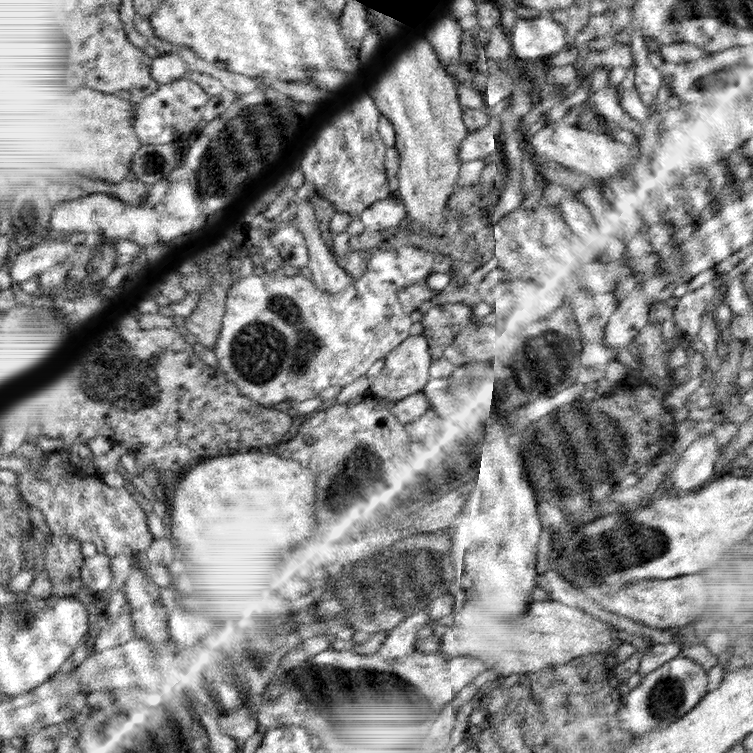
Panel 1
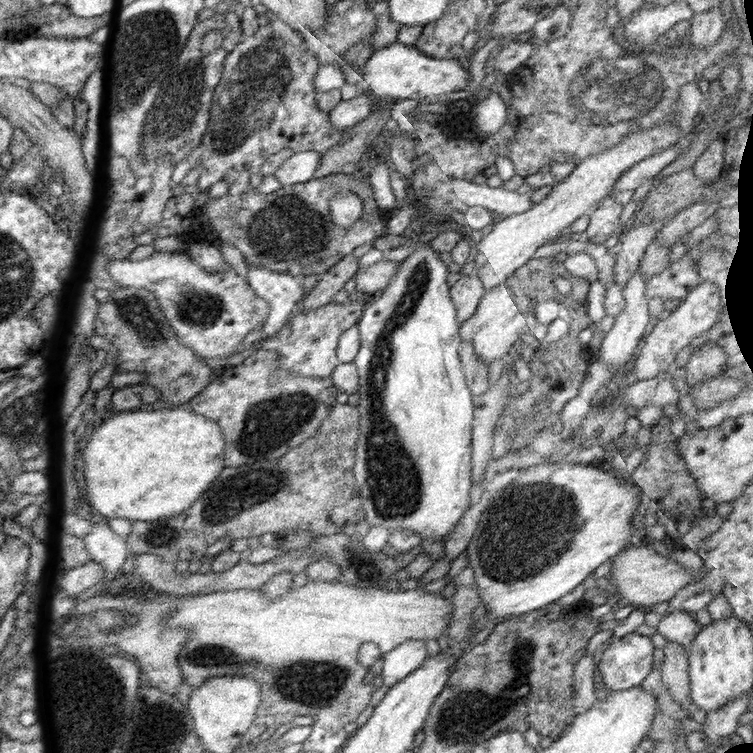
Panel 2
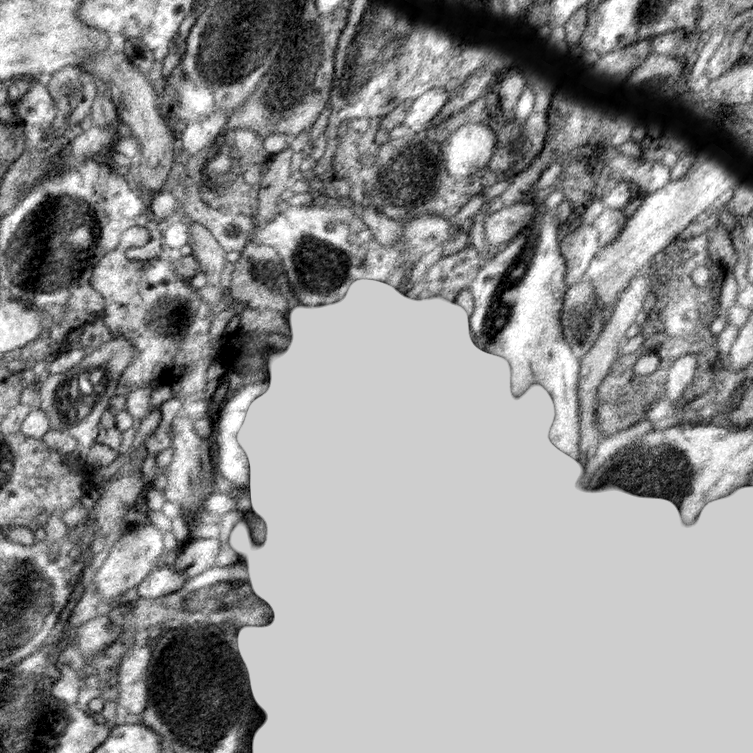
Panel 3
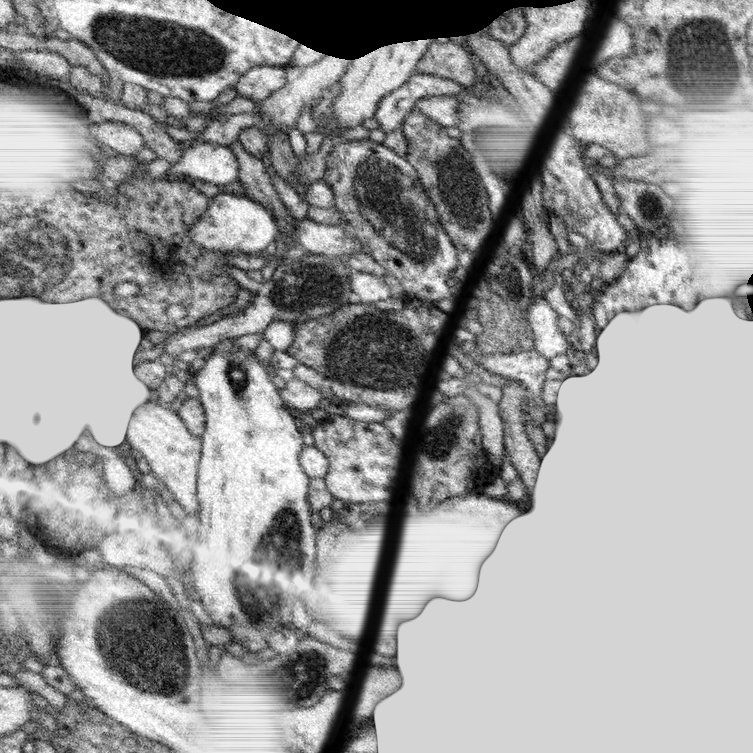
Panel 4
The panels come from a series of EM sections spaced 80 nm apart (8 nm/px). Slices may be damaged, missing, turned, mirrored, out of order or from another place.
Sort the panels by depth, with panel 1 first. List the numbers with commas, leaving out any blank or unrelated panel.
1, 3, 2, 4

